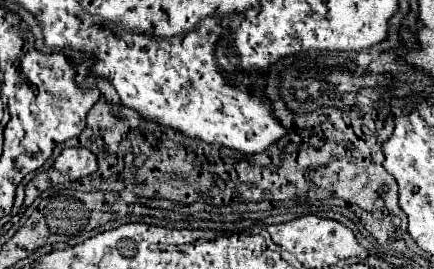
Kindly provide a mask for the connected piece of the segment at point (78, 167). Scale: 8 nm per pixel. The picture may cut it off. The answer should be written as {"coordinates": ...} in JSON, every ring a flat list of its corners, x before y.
{"coordinates":[[70,147,64,149,60,159,44,173,38,173,28,185,26,185,26,199,24,207,30,207,30,203,48,187,52,187,56,181,68,183,78,181,98,169,96,155,90,149,84,147]]}

